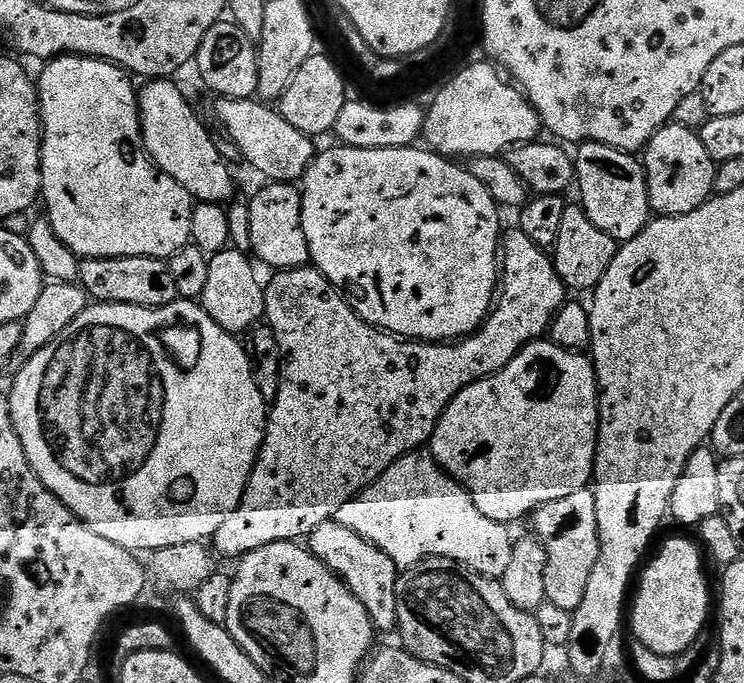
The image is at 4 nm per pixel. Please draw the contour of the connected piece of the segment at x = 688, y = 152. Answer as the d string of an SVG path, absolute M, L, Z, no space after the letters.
M675 122L665 124L648 139L648 147L642 152L642 163L644 177L648 179L648 202L651 211L657 217L685 216L701 208L713 195L712 187L717 163L710 158L710 154L706 154L706 146L702 146L699 131Z

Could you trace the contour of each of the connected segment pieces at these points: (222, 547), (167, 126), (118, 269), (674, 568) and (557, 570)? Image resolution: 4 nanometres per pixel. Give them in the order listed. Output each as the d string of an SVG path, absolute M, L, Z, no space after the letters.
M512 226L509 232L507 229L503 233L502 259L499 261L498 268L502 273L498 280L498 299L492 311L488 313L488 319L473 335L465 336L464 339L455 342L409 342L376 328L372 324L367 324L353 310L344 293L335 288L315 266L285 268L277 271L272 281L267 281L264 289L264 315L268 327L274 330L274 338L280 347L282 357L280 385L276 399L270 404L268 425L264 427L264 441L260 447L256 464L252 468L246 490L242 494L242 502L236 507L234 514L230 514L230 518L226 518L226 522L222 522L222 526L218 526L218 530L212 535L210 544L217 557L224 559L225 556L226 559L232 560L231 562L236 562L241 556L250 554L254 550L262 550L262 546L270 546L274 542L286 542L287 540L300 542L311 532L318 530L322 522L336 519L338 510L342 510L347 500L353 500L365 488L369 488L383 472L390 470L394 462L398 462L398 458L409 456L410 453L423 449L431 441L436 423L440 421L440 415L458 393L466 386L487 376L493 376L495 372L502 370L525 346L531 344L533 340L541 339L551 329L553 318L570 296L569 289L564 287L562 278L558 278L558 270L552 263L551 255L534 242L530 242L530 238L526 238L526 234L518 226Z
M172 78L148 80L145 88L139 89L140 133L144 139L144 151L160 171L174 178L174 182L181 184L191 194L193 201L201 204L227 205L234 196L232 193L233 169L223 160L222 154L218 154L216 136L208 133L207 126L200 121L199 114L192 109L191 102L184 97L183 90L175 84L176 82Z
M127 256L126 258L84 258L80 261L80 285L97 304L125 304L143 308L161 308L178 298L178 286L170 274L167 260Z
M668 540L660 553L647 561L638 587L634 592L634 603L630 608L632 632L639 643L650 646L654 654L682 654L682 650L697 643L700 631L708 620L708 580L704 577L704 560L701 549L688 540Z
M591 487L578 490L578 494L569 494L566 498L558 498L558 502L544 504L536 509L530 517L531 531L537 540L544 545L548 555L546 570L547 603L558 606L560 610L576 612L582 606L582 598L586 595L586 585L590 582L590 574L594 574L594 566L600 557L600 539L598 538L598 506L596 494Z

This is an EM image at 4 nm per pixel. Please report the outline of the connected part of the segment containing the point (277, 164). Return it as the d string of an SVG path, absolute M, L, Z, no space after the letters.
M217 99L216 120L221 124L223 135L235 142L243 156L245 165L257 168L268 182L296 182L318 155L313 137L304 136L302 130L294 130L286 118L280 116L275 107L259 99Z

